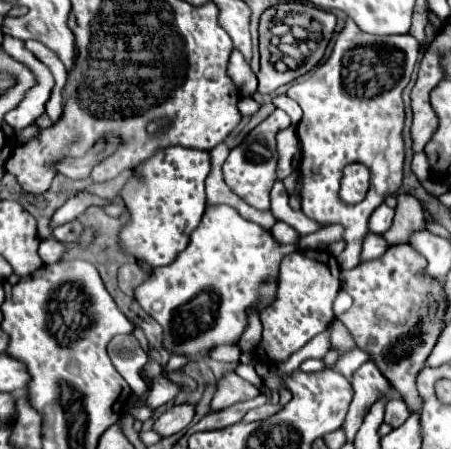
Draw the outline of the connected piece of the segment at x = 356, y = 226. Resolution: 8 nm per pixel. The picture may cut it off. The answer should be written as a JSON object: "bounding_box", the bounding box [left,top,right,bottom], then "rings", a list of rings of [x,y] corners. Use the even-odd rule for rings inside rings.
{"bounding_box":[287,18,419,268],"rings":[[[347,18],[345,28],[341,30],[335,48],[327,62],[319,64],[311,76],[303,82],[293,84],[287,90],[287,96],[293,98],[303,108],[303,118],[297,124],[297,136],[301,140],[301,158],[297,164],[297,172],[301,178],[301,210],[305,216],[323,222],[323,224],[341,224],[345,228],[343,242],[345,250],[339,254],[341,268],[355,268],[361,262],[361,246],[365,236],[369,234],[367,222],[373,210],[385,202],[387,196],[395,196],[401,188],[403,180],[403,160],[405,160],[405,142],[403,142],[403,126],[405,126],[405,104],[403,104],[403,88],[409,84],[413,66],[417,62],[419,46],[411,34],[399,36],[373,36],[365,34],[357,28],[357,24]],[[361,162],[371,172],[371,188],[363,202],[345,204],[339,198],[339,182],[341,172],[347,164]]]}

